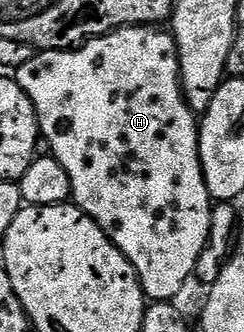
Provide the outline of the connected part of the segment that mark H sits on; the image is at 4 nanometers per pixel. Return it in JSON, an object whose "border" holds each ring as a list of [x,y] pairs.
{"border":[[[131,25],[124,29],[116,29],[112,33],[105,33],[102,37],[92,37],[81,47],[73,49],[48,49],[35,52],[24,67],[16,71],[18,86],[28,95],[34,108],[34,118],[38,121],[40,137],[43,142],[50,144],[49,152],[68,171],[70,192],[73,204],[83,209],[86,214],[108,235],[108,239],[132,263],[138,273],[142,290],[147,298],[154,303],[173,302],[184,279],[194,275],[197,257],[204,251],[209,238],[210,212],[212,198],[208,187],[204,183],[202,164],[198,154],[198,126],[195,113],[190,110],[186,97],[182,94],[182,81],[178,77],[178,48],[173,36],[169,32],[148,25]]]}

